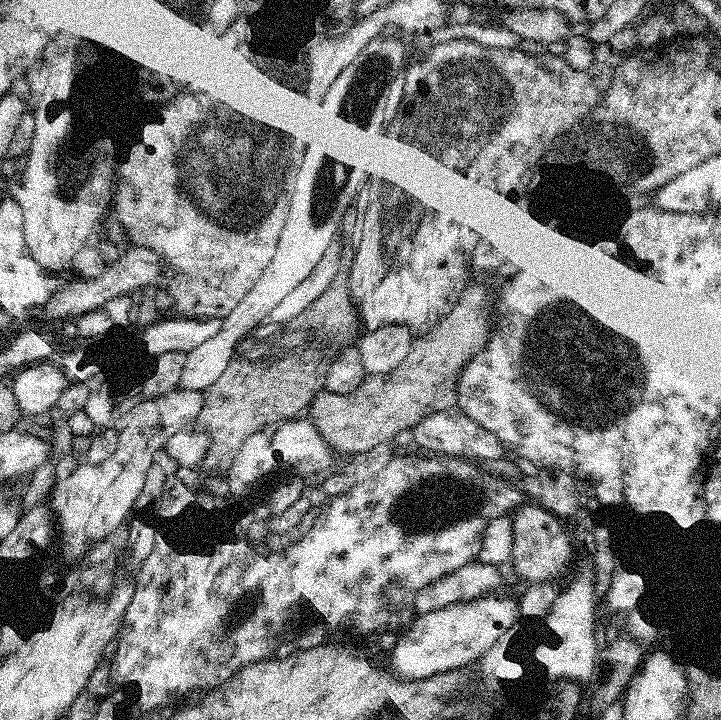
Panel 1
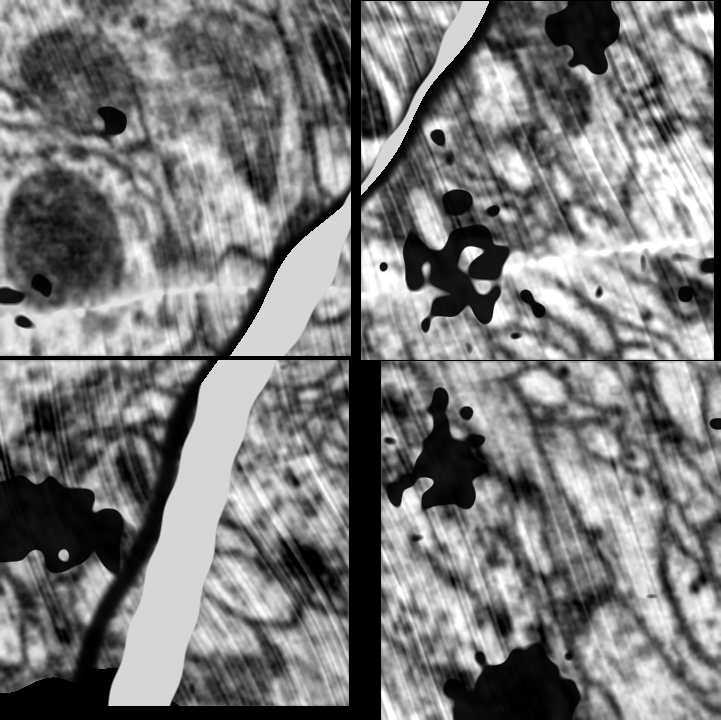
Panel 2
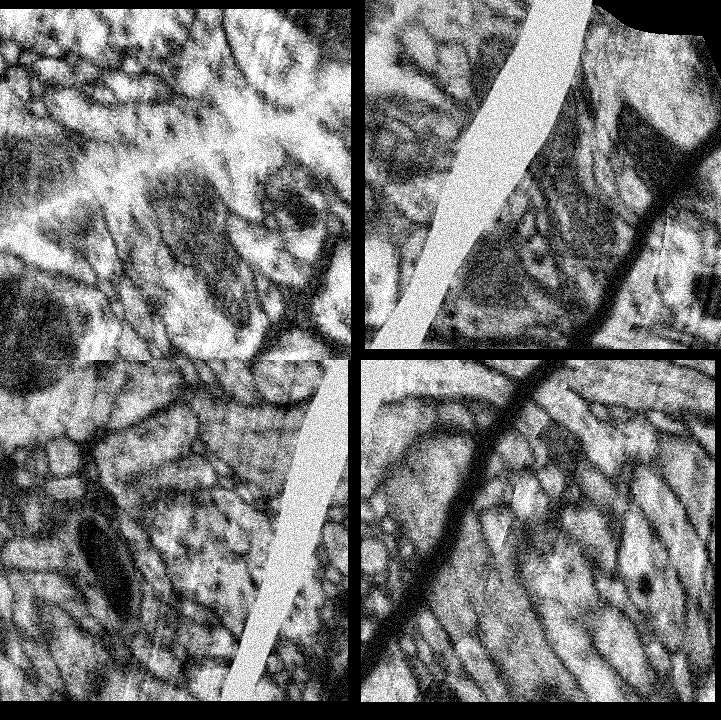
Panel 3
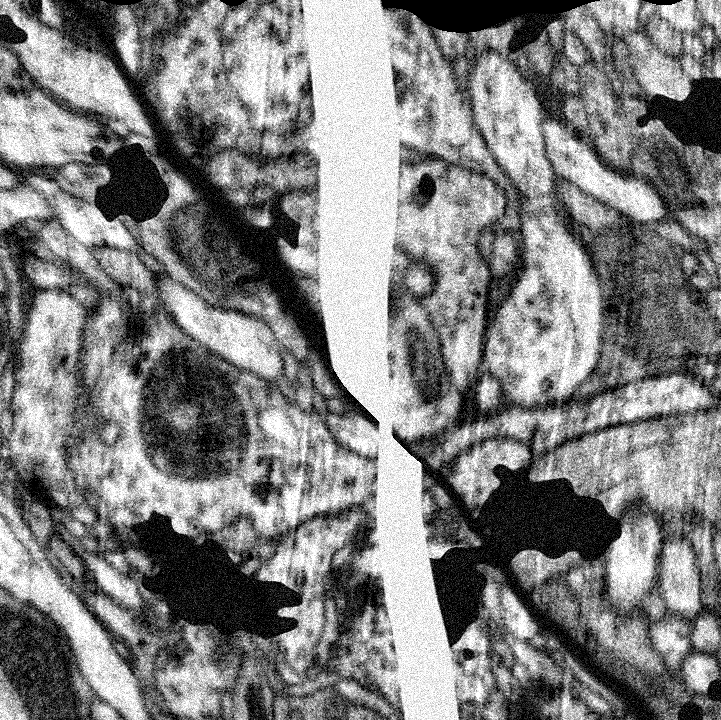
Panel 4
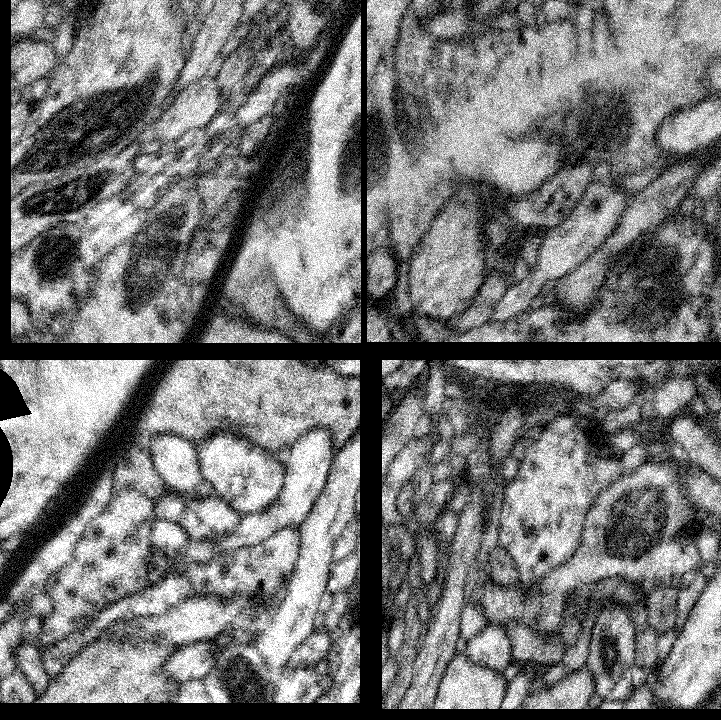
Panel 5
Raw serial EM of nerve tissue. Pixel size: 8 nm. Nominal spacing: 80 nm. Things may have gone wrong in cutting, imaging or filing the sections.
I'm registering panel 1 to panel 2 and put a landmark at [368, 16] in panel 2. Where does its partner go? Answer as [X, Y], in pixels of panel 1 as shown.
[334, 49]

